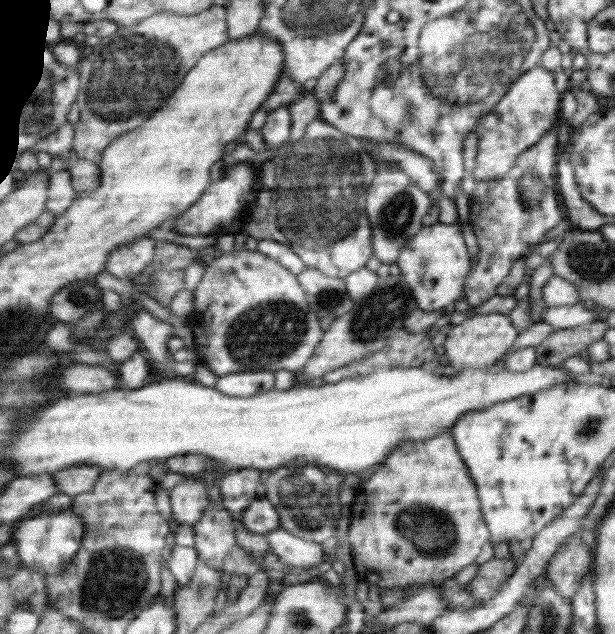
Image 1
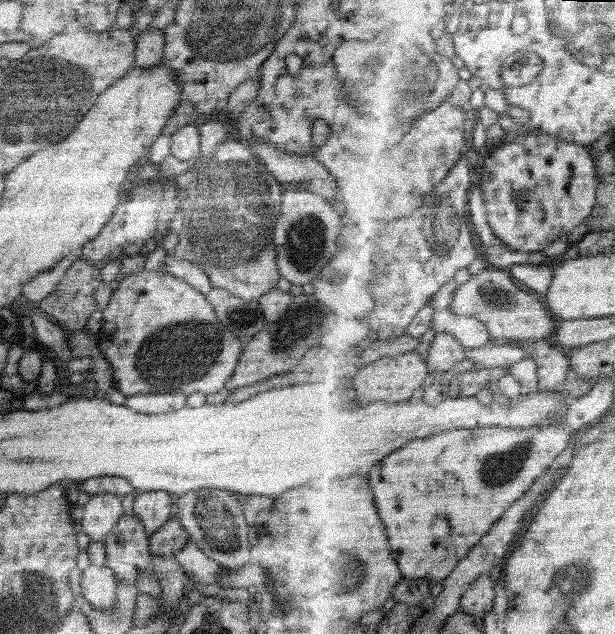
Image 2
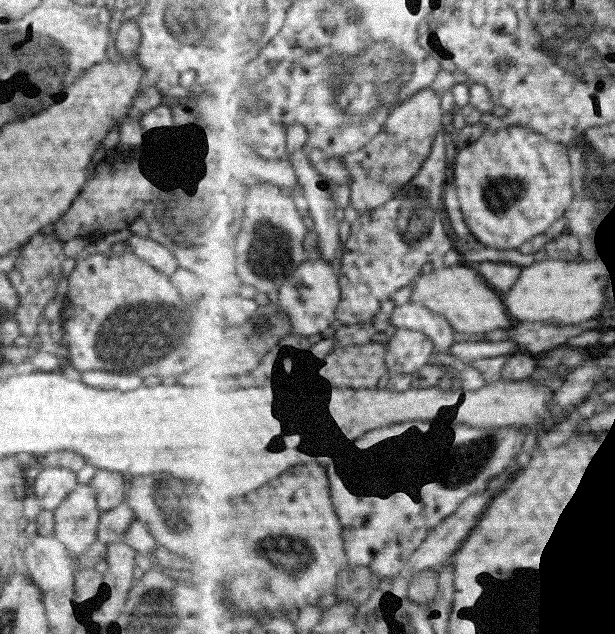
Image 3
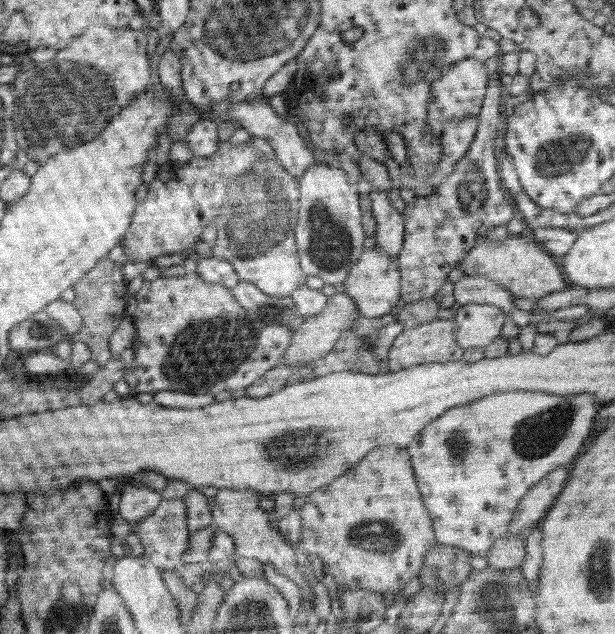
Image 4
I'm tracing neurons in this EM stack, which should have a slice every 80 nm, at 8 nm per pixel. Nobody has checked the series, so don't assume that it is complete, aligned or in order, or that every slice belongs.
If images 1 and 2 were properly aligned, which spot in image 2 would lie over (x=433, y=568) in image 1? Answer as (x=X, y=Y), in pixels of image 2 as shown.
(x=343, y=608)

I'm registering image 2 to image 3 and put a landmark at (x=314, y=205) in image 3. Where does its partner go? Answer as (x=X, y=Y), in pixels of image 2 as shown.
(x=346, y=197)

